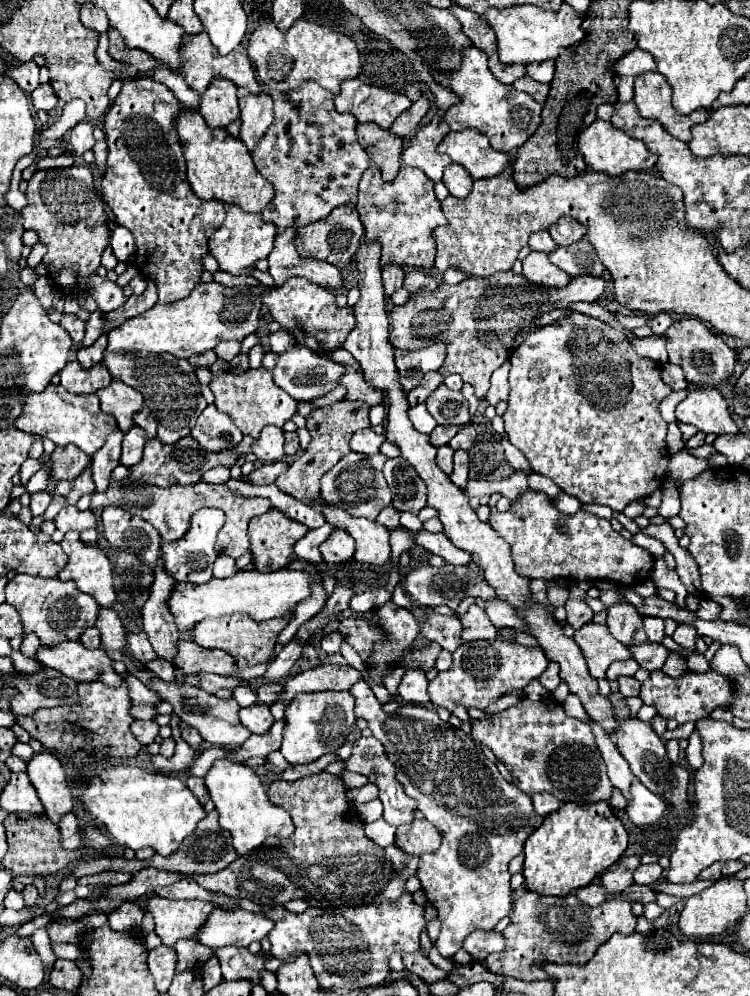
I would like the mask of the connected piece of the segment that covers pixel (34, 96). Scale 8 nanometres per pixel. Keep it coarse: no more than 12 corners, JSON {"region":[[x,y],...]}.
{"region":[[39,85],[31,93],[35,109],[51,109],[58,103],[55,91]]}

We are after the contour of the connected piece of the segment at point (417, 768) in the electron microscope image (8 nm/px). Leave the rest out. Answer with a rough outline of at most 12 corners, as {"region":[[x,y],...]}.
{"region":[[357,705],[441,831],[417,877],[453,957],[543,823],[461,729]]}

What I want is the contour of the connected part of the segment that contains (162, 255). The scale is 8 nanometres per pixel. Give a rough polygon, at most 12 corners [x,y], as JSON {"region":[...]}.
{"region":[[163,83],[105,115],[101,181],[135,267],[175,303],[227,215],[201,201]]}

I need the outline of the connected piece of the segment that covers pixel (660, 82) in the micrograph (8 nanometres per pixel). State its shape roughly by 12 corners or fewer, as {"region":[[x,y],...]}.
{"region":[[661,73],[635,79],[633,101],[643,117],[657,119],[667,133],[691,139],[691,125],[707,115],[679,115],[671,85]]}

